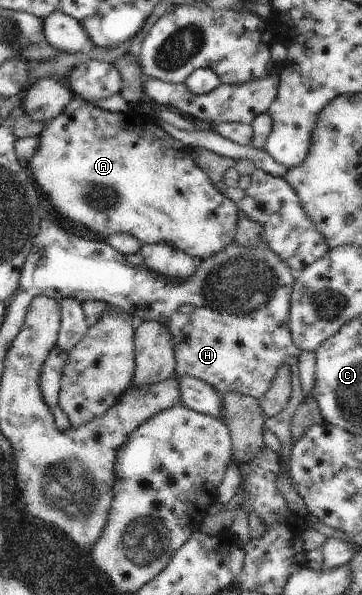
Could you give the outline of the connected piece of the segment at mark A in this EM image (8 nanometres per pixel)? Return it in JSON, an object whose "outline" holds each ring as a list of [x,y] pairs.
{"outline":[[[78,96],[66,105],[66,109],[56,119],[47,123],[39,138],[39,149],[34,157],[30,159],[27,169],[32,171],[33,179],[38,183],[39,191],[42,189],[42,193],[50,199],[54,209],[60,211],[60,215],[64,217],[64,220],[70,219],[70,222],[101,235],[103,239],[108,239],[110,235],[115,233],[128,233],[128,235],[142,241],[143,244],[166,243],[166,245],[170,245],[170,247],[179,249],[182,253],[194,257],[198,263],[206,261],[206,259],[210,259],[210,257],[214,257],[214,255],[218,255],[222,251],[226,251],[230,247],[230,243],[235,243],[236,232],[238,231],[238,215],[240,215],[237,204],[228,199],[221,191],[218,191],[208,175],[197,165],[194,165],[194,161],[190,157],[190,148],[184,145],[182,141],[174,139],[167,131],[164,131],[153,118],[131,110],[127,112],[111,112]]]}

